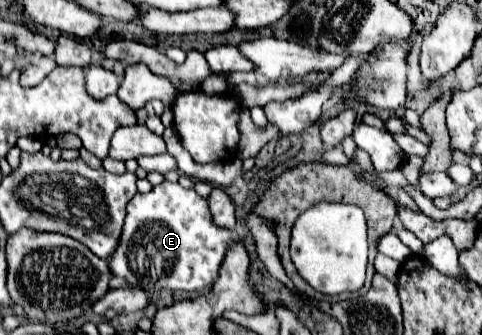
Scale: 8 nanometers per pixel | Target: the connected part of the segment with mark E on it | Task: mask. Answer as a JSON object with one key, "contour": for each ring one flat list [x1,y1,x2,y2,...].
{"contour":[[163,181,149,193,137,193,127,207,123,237,117,251,111,255,111,273,141,289,155,289,155,265,161,265,161,287,181,291,209,289,217,277,223,257,233,243,243,237,233,229,221,229,213,223,207,199,195,189,183,189,179,183]]}

